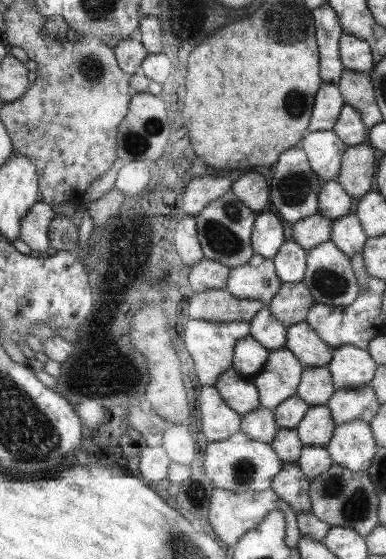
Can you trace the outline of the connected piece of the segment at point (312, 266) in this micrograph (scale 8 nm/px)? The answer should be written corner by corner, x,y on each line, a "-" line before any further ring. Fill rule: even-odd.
331,240
307,251
307,274
303,283
311,291
317,304
347,307
354,302
359,293
359,281
350,257

